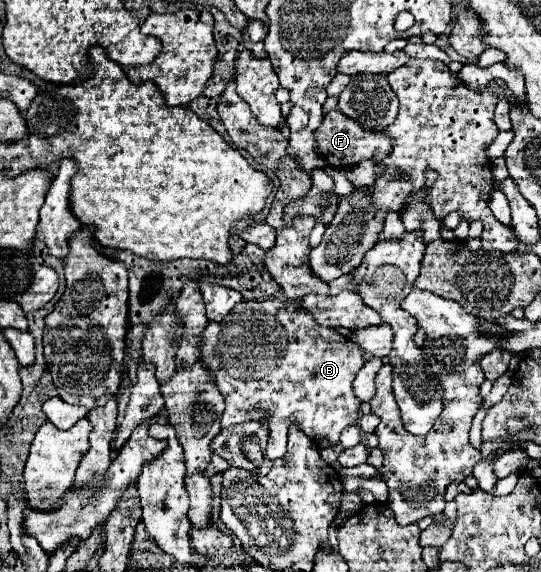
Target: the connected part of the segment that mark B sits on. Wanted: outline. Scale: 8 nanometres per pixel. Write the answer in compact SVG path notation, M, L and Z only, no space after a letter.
M278 298L262 302L242 300L220 324L208 322L202 334L202 342L204 344L200 348L200 360L216 376L216 384L226 400L222 428L236 426L246 420L266 418L270 422L266 458L278 460L280 456L286 454L286 436L292 424L298 424L298 428L312 440L328 438L332 446L338 444L340 432L346 426L356 424L360 400L352 390L352 382L358 370L364 366L362 358L364 350L356 342L336 334L334 328L324 328L316 324L314 316L302 308L300 300L298 302L282 302Z

